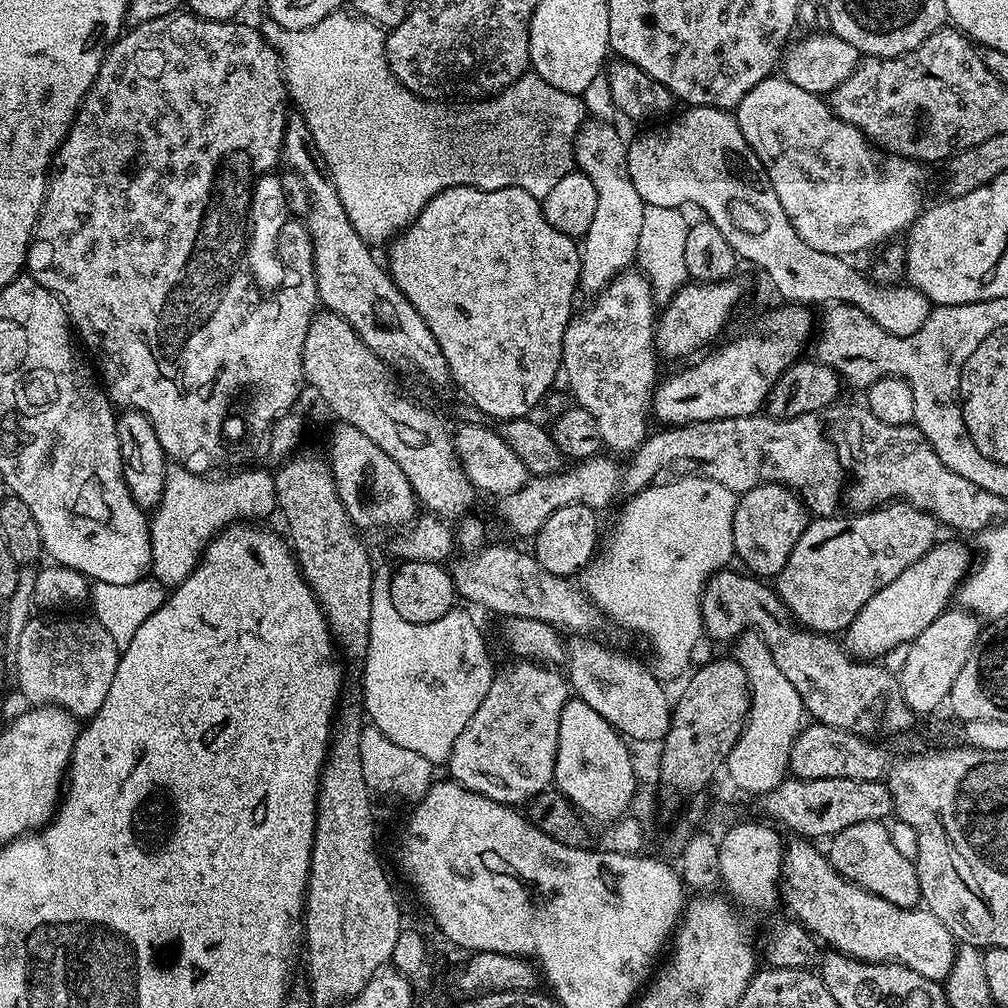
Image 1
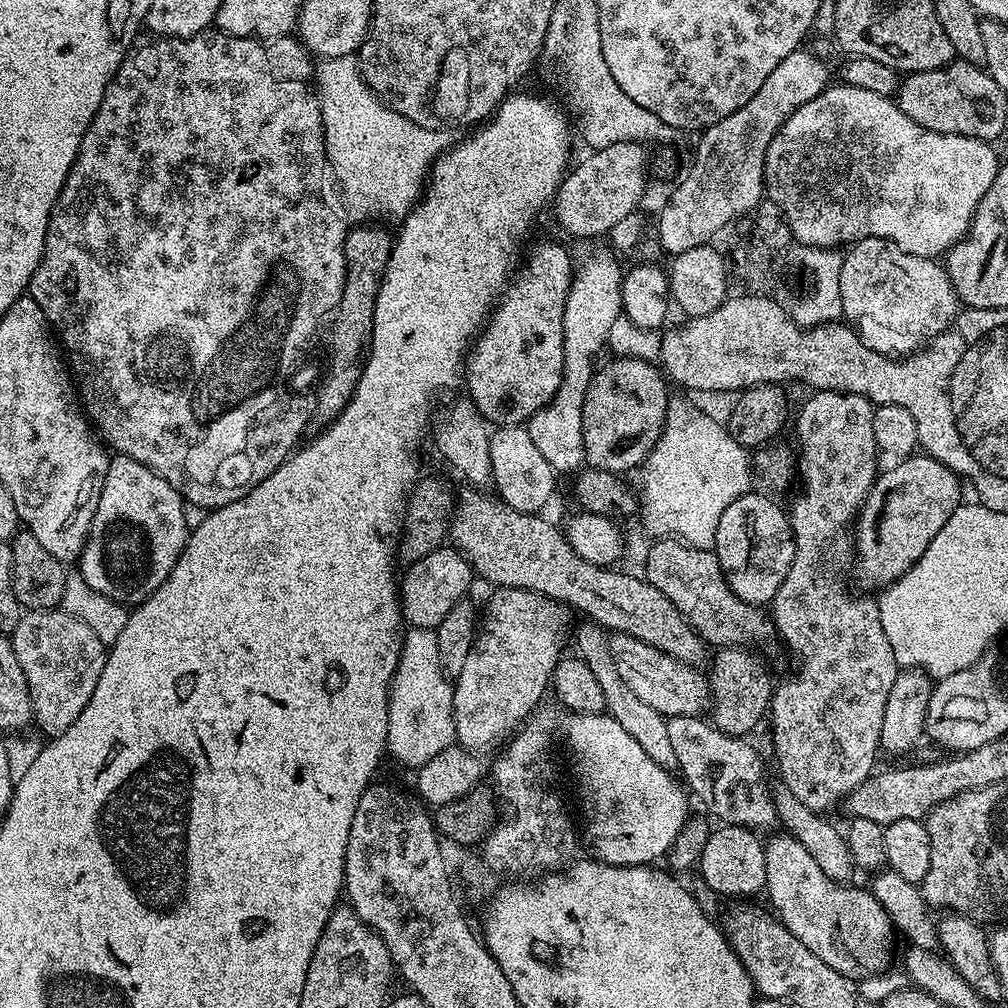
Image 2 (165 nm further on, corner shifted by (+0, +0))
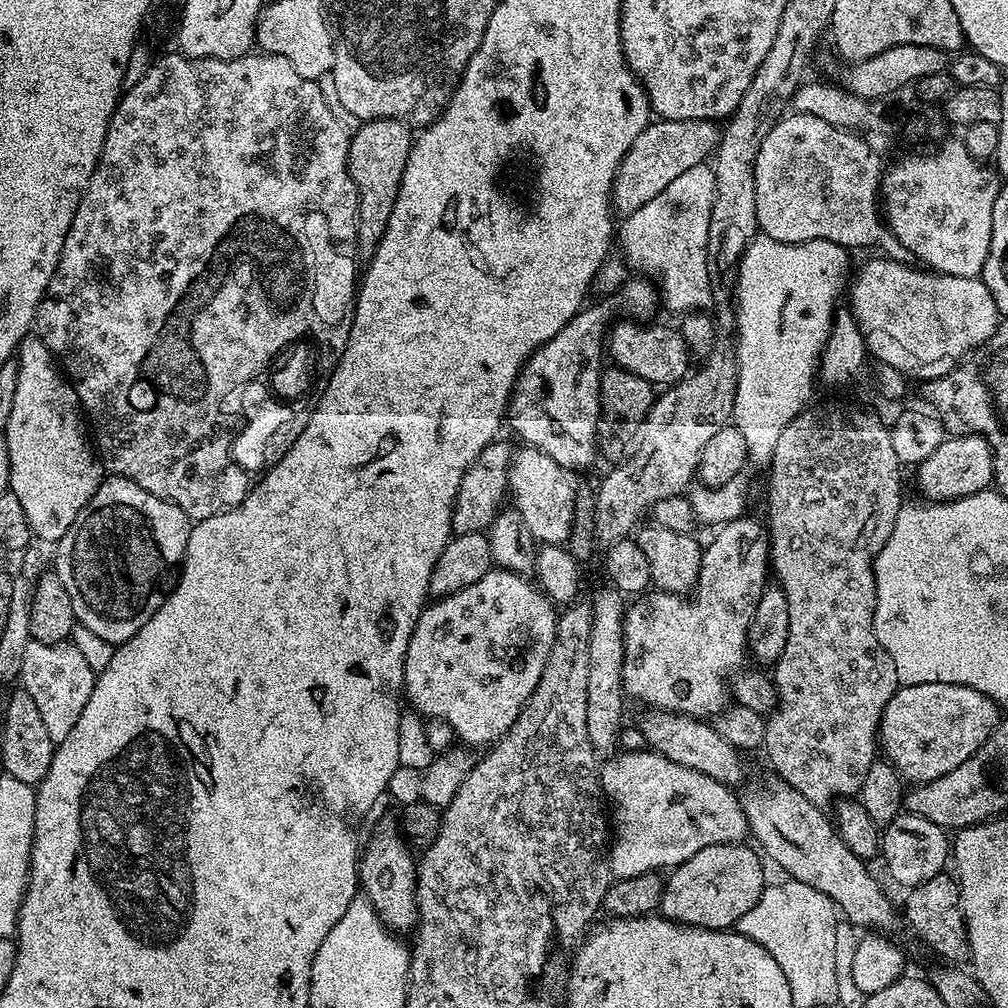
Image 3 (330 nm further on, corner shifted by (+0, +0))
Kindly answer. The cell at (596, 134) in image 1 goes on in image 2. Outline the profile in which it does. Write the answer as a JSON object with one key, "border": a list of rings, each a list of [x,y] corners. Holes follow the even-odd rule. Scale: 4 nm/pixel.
{"border":[[[611,251],[600,252],[593,260],[588,261],[584,269],[579,269],[572,282],[572,289],[568,292],[566,306],[562,314],[562,338],[564,339],[564,373],[560,388],[554,398],[546,406],[542,406],[526,421],[526,427],[534,446],[542,453],[542,458],[550,462],[552,471],[557,474],[563,472],[579,473],[585,467],[584,443],[582,442],[582,402],[586,402],[586,390],[592,381],[593,372],[597,371],[596,355],[605,351],[610,334],[610,326],[614,326],[621,319],[624,311],[624,278],[625,269],[615,260]]]}

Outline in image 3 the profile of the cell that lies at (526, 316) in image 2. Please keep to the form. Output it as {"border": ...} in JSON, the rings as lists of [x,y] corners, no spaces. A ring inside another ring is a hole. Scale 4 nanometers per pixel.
{"border":[[[608,304],[585,306],[576,313],[550,342],[536,348],[534,354],[520,369],[520,377],[512,396],[508,400],[506,413],[507,427],[512,427],[524,439],[525,445],[550,454],[558,466],[566,470],[588,468],[598,457],[598,437],[600,435],[600,374],[606,360],[606,333],[613,319],[612,308]]]}

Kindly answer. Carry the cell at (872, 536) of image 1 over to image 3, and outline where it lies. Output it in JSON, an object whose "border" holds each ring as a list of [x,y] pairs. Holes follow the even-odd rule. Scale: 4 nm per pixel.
{"border":[[[949,435],[922,463],[915,465],[916,488],[923,499],[928,502],[943,502],[966,498],[970,494],[987,492],[993,487],[994,454],[992,447],[984,436],[954,436]]]}

